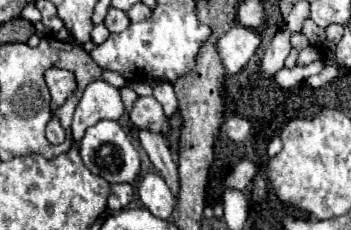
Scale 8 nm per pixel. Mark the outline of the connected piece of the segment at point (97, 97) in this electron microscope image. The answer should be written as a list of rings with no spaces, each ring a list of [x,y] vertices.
[[[104,80],[92,82],[84,96],[80,98],[80,104],[76,106],[74,120],[72,120],[72,136],[74,142],[80,142],[80,136],[84,136],[86,128],[94,126],[100,120],[118,120],[124,114],[124,104],[120,98],[120,90]]]

